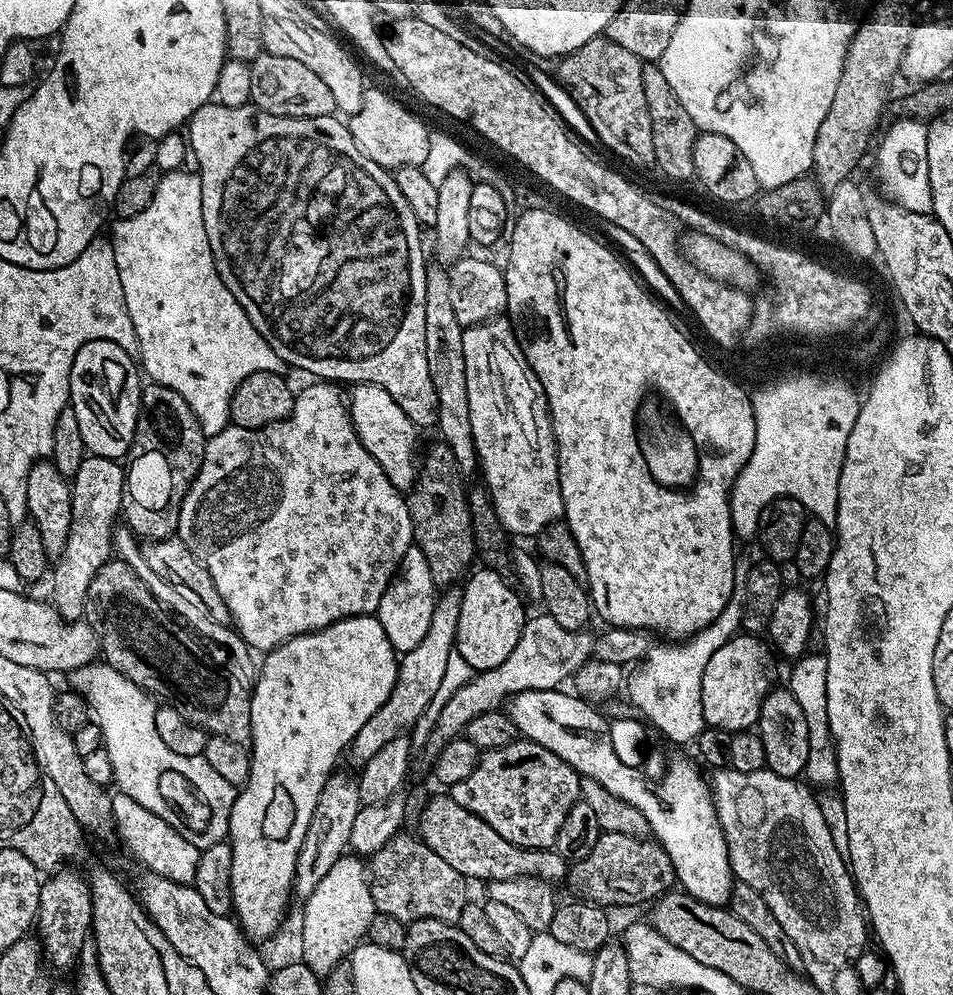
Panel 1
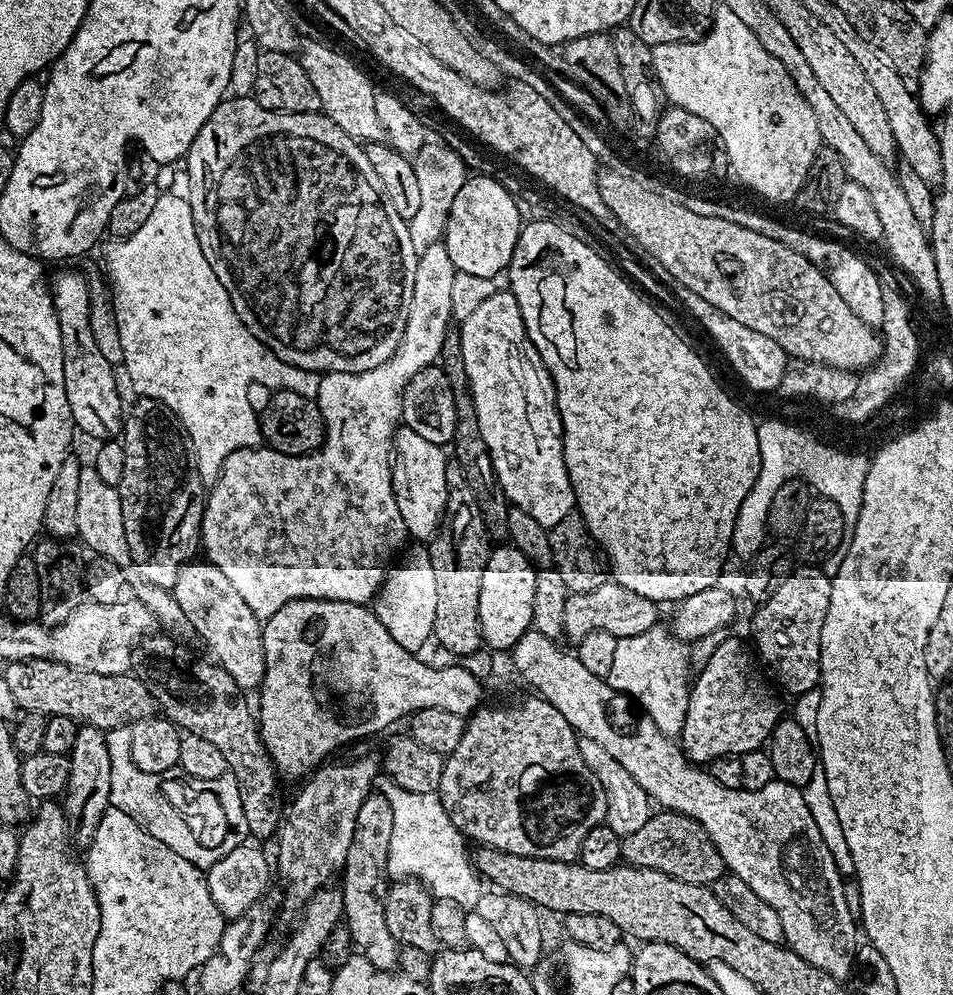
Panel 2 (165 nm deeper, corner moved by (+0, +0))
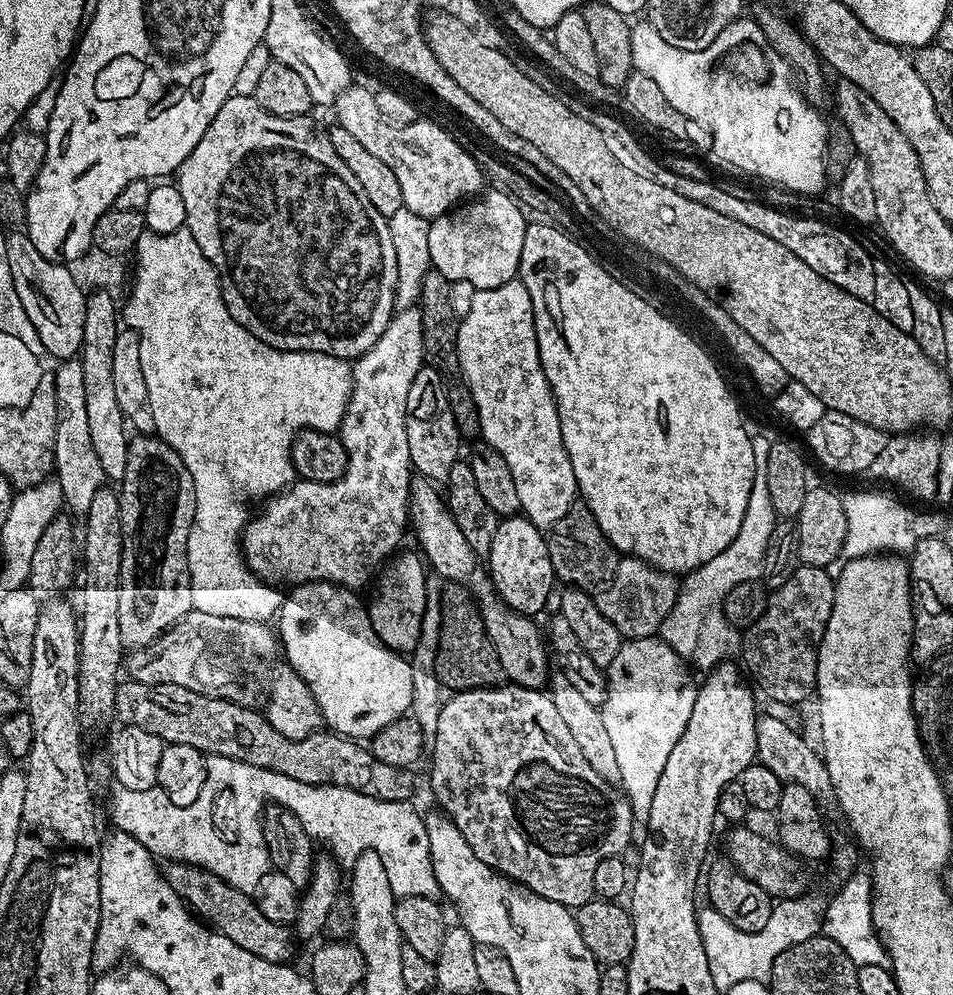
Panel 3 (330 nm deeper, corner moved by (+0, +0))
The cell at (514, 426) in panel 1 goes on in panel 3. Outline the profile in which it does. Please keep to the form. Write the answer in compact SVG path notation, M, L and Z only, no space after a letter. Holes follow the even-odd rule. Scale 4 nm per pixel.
M519 278L506 282L502 286L477 288L474 294L474 302L470 306L470 314L466 314L460 320L460 329L458 330L456 341L458 342L458 362L462 366L466 382L470 386L472 397L478 406L480 436L483 443L489 444L494 450L498 450L498 454L502 454L502 458L506 458L506 466L510 466L510 474L514 474L514 487L518 490L520 512L527 516L528 521L535 528L547 530L554 527L558 522L558 518L562 518L562 514L566 514L566 510L570 510L570 506L577 503L578 493L576 491L576 479L574 478L574 466L570 466L570 458L566 454L564 443L562 442L562 426L558 418L556 399L552 393L552 388L548 385L548 379L542 370L542 362L538 354L538 338L536 337L536 327L534 326L534 306L530 302L530 290L526 290L526 286Z

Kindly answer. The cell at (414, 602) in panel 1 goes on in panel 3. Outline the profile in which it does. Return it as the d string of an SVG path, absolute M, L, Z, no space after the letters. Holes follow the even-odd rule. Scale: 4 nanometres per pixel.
M419 551L403 552L393 555L383 565L375 581L376 593L373 594L372 601L370 599L367 601L366 607L376 637L395 652L411 654L418 642L418 634L422 630L422 614L426 610L426 582L429 573Z

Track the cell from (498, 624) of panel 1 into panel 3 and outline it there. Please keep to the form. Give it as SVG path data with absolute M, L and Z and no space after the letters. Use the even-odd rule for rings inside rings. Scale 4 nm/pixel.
M505 516L498 530L494 530L494 542L486 557L486 571L492 577L492 585L515 612L535 617L548 604L552 596L552 563L548 557L548 542L545 533L535 528L527 516Z

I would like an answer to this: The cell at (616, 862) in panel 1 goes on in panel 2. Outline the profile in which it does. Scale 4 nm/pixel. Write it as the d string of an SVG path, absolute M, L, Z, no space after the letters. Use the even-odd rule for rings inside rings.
M657 811L646 822L646 826L642 826L642 830L637 830L635 834L623 837L622 841L621 857L623 863L633 868L658 870L670 878L678 878L682 882L703 884L705 886L712 886L726 872L724 859L721 858L714 846L710 834L706 834L706 830L702 830L702 826L698 822L694 822L694 818L683 816L681 812Z

